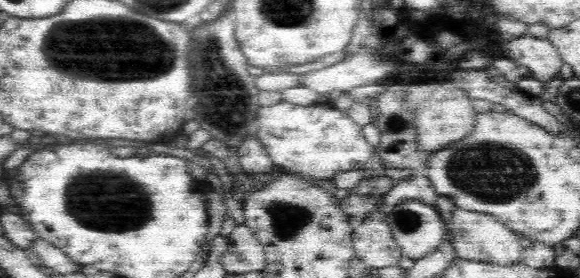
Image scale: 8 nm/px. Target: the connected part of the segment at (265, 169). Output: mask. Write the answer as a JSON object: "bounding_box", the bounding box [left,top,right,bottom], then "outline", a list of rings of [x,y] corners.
{"bounding_box":[237,134,276,178],"outline":[[[254,134],[245,136],[242,144],[237,148],[237,155],[243,174],[250,176],[250,178],[256,174],[271,173],[276,165],[268,156],[264,144]]]}

